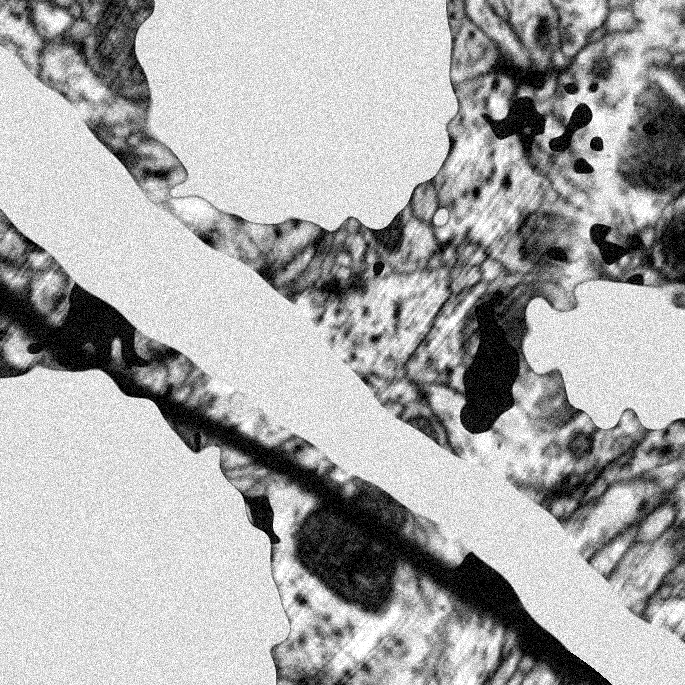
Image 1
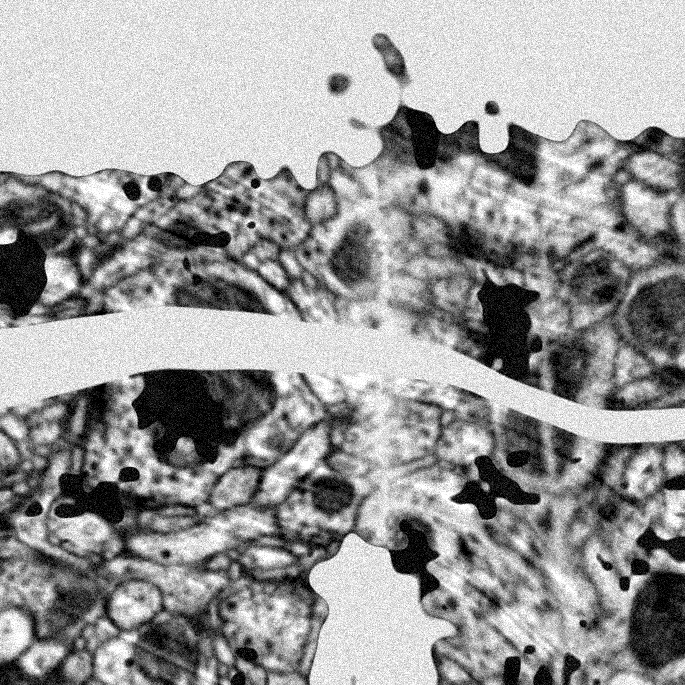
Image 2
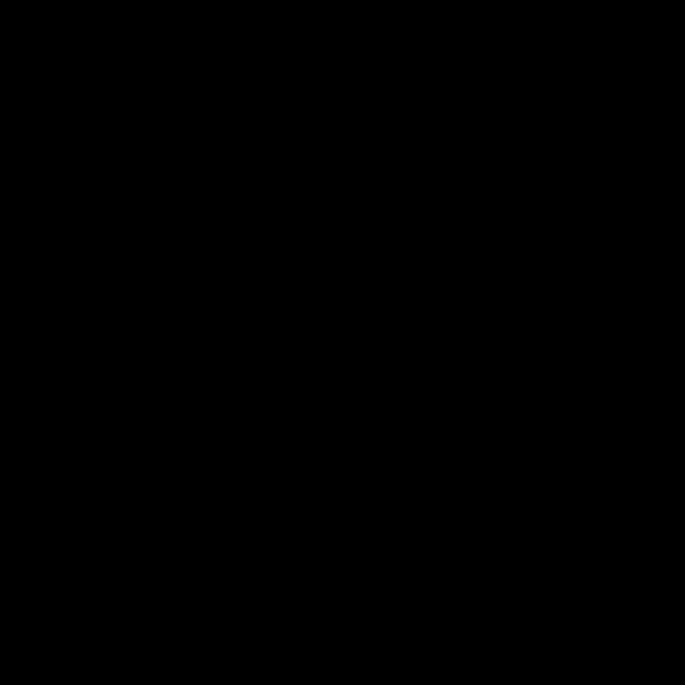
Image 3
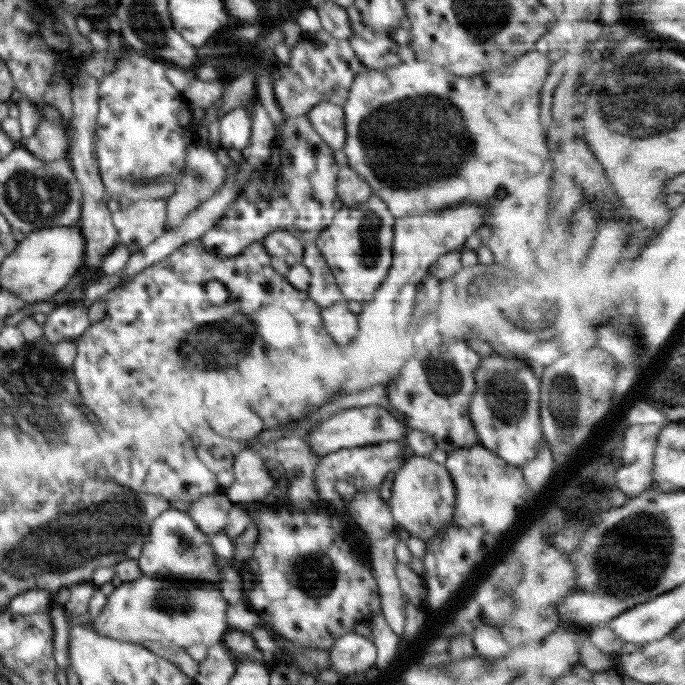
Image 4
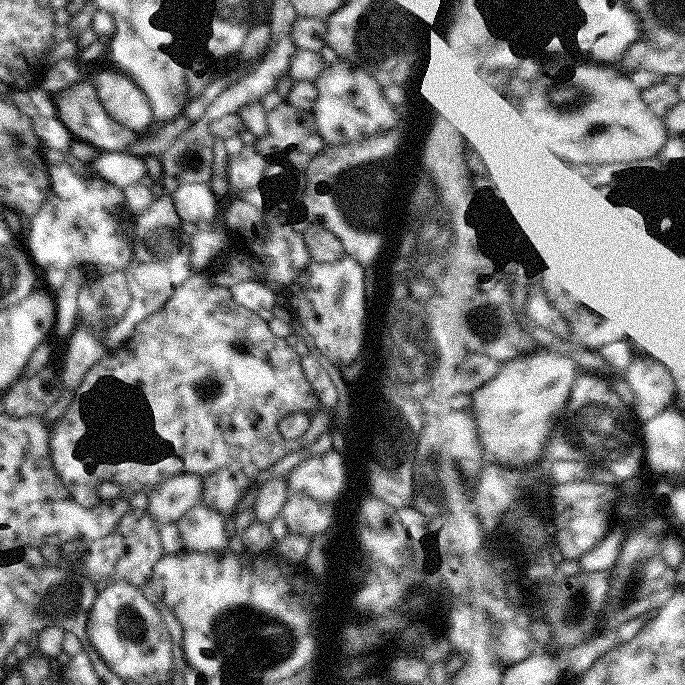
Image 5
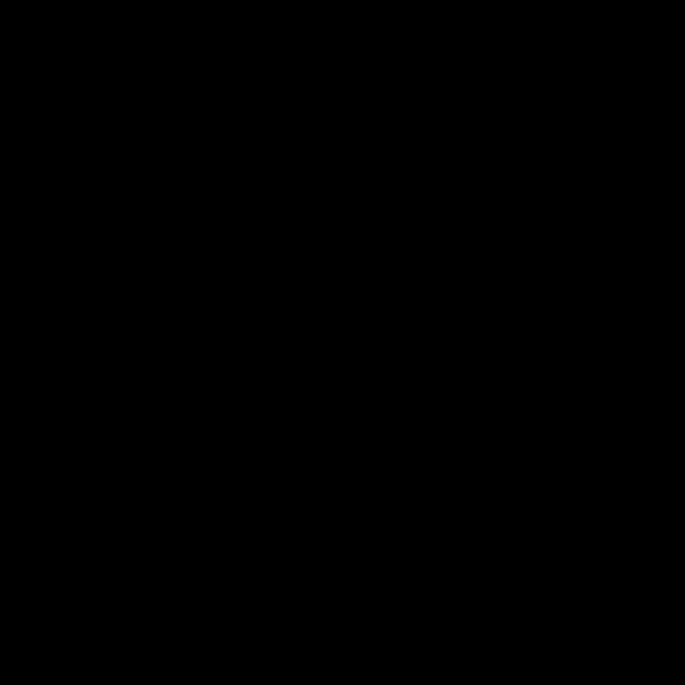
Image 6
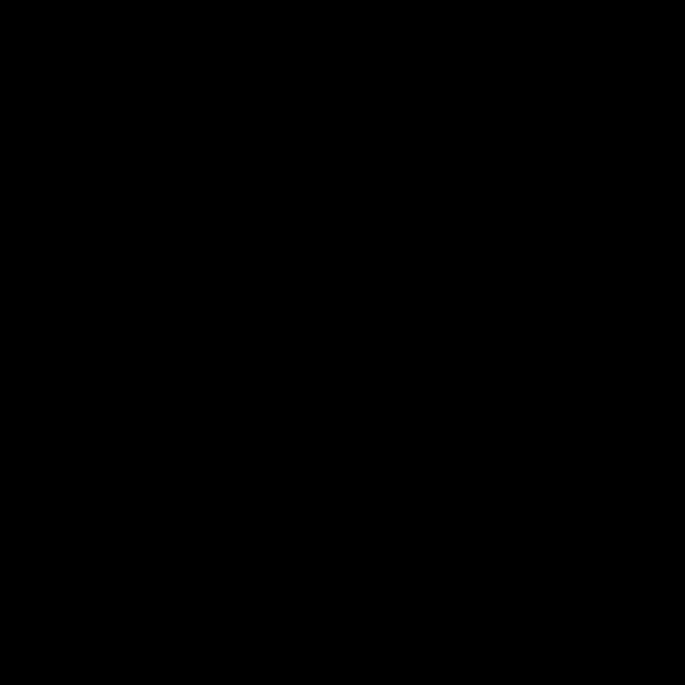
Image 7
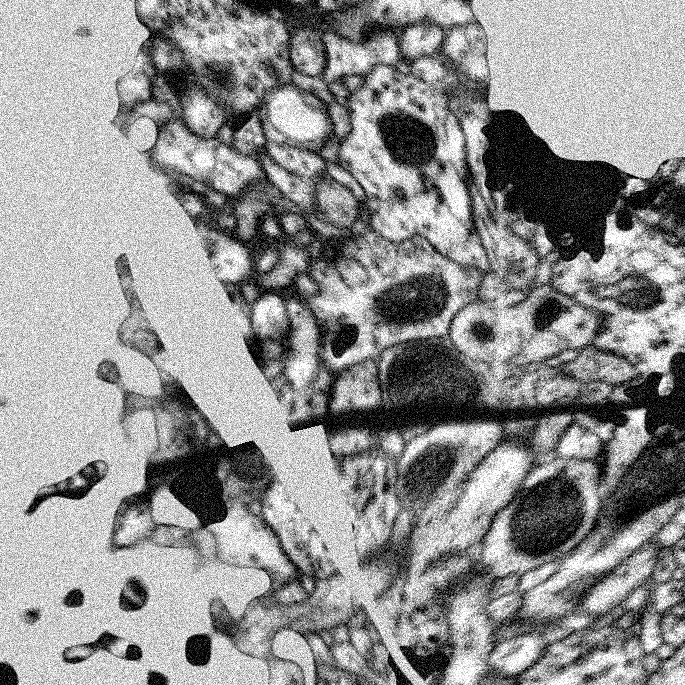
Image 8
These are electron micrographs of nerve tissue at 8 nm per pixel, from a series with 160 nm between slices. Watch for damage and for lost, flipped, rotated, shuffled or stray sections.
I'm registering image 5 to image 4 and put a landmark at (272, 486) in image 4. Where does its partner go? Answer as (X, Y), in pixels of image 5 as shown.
(211, 552)

